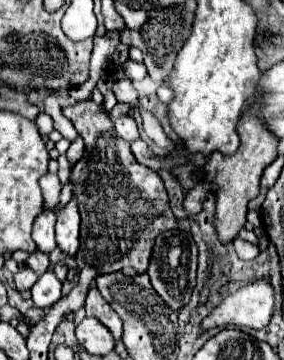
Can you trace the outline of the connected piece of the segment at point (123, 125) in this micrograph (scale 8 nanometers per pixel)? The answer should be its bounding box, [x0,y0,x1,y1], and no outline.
[114,115,138,143]

